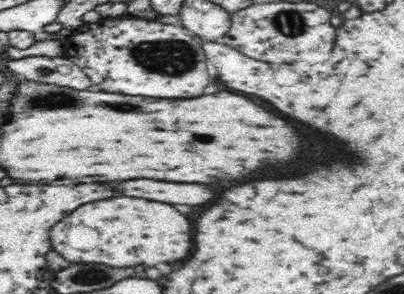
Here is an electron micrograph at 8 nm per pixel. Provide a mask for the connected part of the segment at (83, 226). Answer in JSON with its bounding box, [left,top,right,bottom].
[50,197,192,267]

